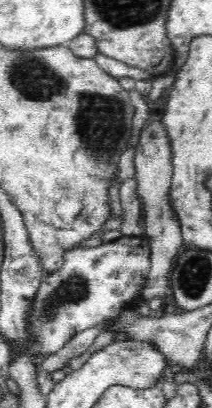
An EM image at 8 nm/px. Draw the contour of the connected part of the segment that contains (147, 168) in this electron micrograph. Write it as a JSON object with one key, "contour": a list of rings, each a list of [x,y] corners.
{"contour":[[[153,121],[149,125],[144,125],[140,131],[139,141],[135,145],[135,153],[133,153],[133,169],[135,169],[135,185],[138,199],[141,199],[140,205],[143,205],[143,221],[145,221],[145,236],[150,245],[150,272],[148,280],[144,285],[144,289],[141,291],[137,300],[133,301],[133,304],[137,302],[149,303],[155,297],[162,298],[168,291],[169,287],[169,275],[174,259],[179,253],[179,248],[182,244],[182,233],[179,227],[179,218],[175,214],[175,208],[171,204],[171,196],[169,196],[170,185],[172,182],[172,149],[171,142],[168,138],[163,122]]]}

